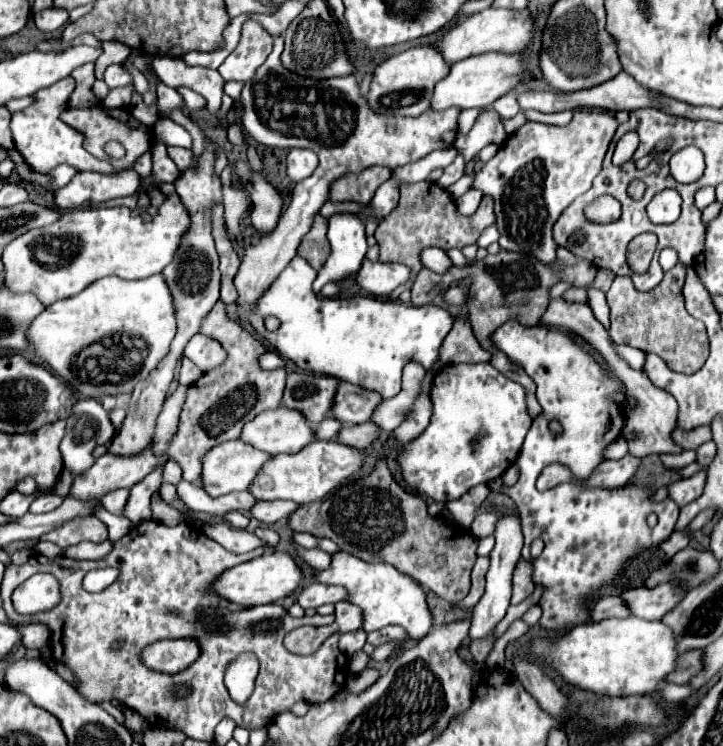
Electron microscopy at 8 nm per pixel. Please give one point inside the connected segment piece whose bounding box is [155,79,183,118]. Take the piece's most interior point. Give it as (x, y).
(169, 99)

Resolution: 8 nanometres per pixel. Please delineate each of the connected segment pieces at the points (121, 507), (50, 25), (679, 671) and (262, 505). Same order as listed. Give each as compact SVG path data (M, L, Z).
M127 489L111 491L111 493L107 493L107 495L101 499L103 507L105 507L109 513L119 515L119 517L125 517L125 515L123 515L123 511L125 511L127 501L129 501L129 491L127 491Z
M45 9L35 15L35 25L43 33L53 33L61 29L69 21L69 13L65 9Z
M693 649L693 651L683 653L677 669L667 677L667 681L669 683L689 683L691 677L697 677L697 673L701 671L703 671L703 651Z
M259 501L251 513L261 523L275 523L287 519L291 513L295 513L297 507L299 505L295 505L293 501Z

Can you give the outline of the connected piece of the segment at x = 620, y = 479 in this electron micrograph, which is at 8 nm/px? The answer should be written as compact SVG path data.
M629 453L619 461L603 461L589 477L589 483L603 485L603 487L621 487L639 471L639 465L641 465L641 459L631 457Z

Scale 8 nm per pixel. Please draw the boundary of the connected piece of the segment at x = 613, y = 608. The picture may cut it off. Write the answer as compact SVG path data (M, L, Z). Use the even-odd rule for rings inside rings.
M601 597L597 599L593 611L591 611L591 617L593 621L603 621L603 619L611 619L611 617L629 617L631 615L631 609L627 609L627 603L621 599L621 597Z

